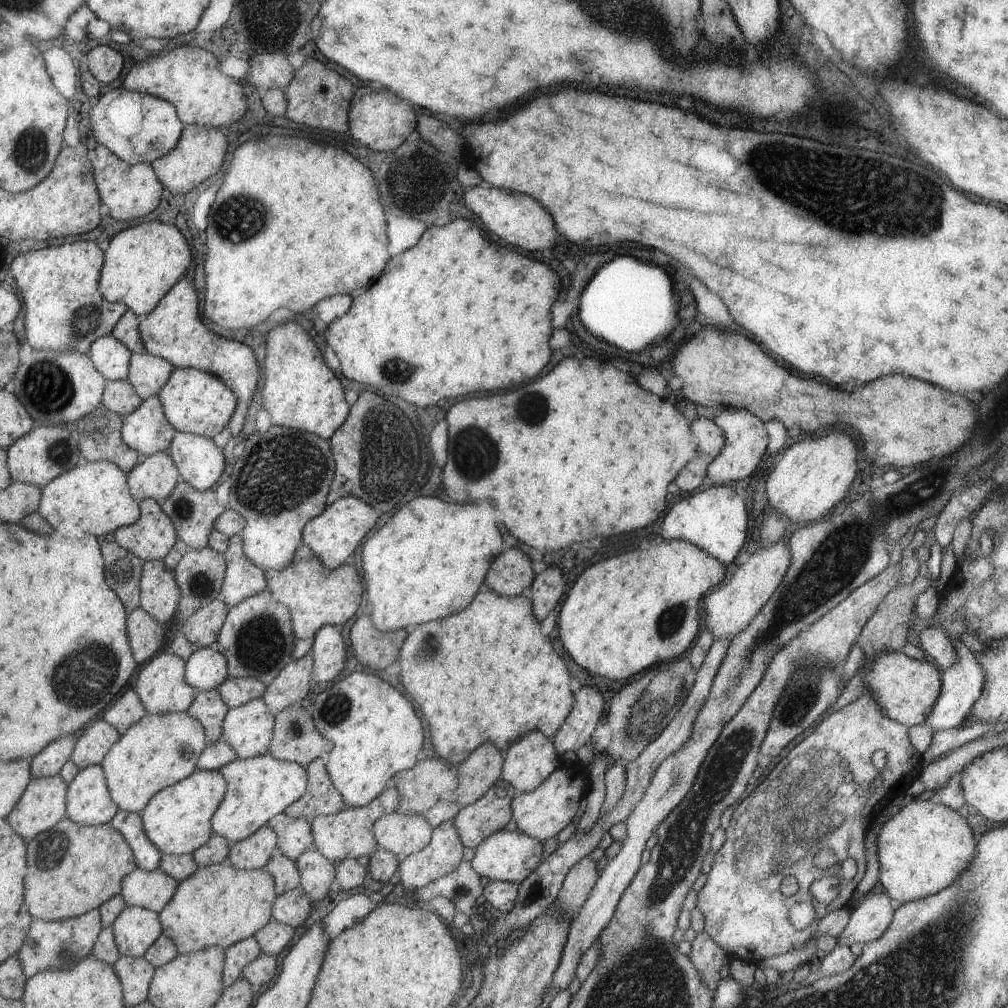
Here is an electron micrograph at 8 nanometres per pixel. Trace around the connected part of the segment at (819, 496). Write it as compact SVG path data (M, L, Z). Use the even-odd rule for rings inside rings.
M825 431L820 438L800 438L785 448L765 482L766 499L778 513L795 524L813 523L827 518L829 510L843 500L855 478L855 442L841 431Z

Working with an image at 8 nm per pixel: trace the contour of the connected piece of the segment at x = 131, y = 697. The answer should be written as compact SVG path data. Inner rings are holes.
M125 690L119 695L119 700L109 704L100 717L115 728L125 728L135 724L146 712L143 705L133 690Z

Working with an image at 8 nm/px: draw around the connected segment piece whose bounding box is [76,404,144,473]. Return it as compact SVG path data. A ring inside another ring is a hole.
M97 405L77 421L78 449L87 461L109 461L128 473L144 457L122 443L122 417Z

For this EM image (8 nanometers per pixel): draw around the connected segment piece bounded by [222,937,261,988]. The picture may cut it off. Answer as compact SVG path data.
M247 937L224 949L222 983L224 988L241 978L241 969L261 954L254 937Z

